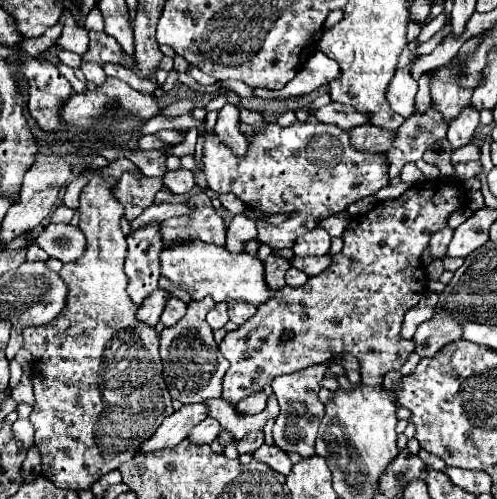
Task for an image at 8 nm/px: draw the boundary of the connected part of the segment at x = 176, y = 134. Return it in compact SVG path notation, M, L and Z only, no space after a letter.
M160 131L158 137L160 137L162 141L166 141L166 143L170 143L170 145L178 145L178 143L184 141L186 131Z

